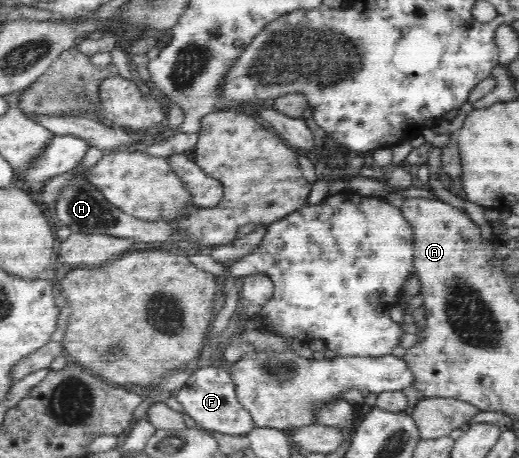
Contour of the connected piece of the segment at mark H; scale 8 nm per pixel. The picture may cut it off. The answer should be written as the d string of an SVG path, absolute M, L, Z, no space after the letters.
M95 146L89 147L89 151L85 153L83 161L79 161L73 169L71 169L71 183L67 183L59 195L59 199L55 201L52 212L56 214L57 224L59 226L67 226L72 233L83 233L87 235L110 235L111 237L121 237L130 239L139 243L165 243L178 238L177 226L175 222L165 221L145 221L144 219L136 219L121 209L109 203L102 193L89 181L84 178L84 173L93 167L105 154L106 151Z

